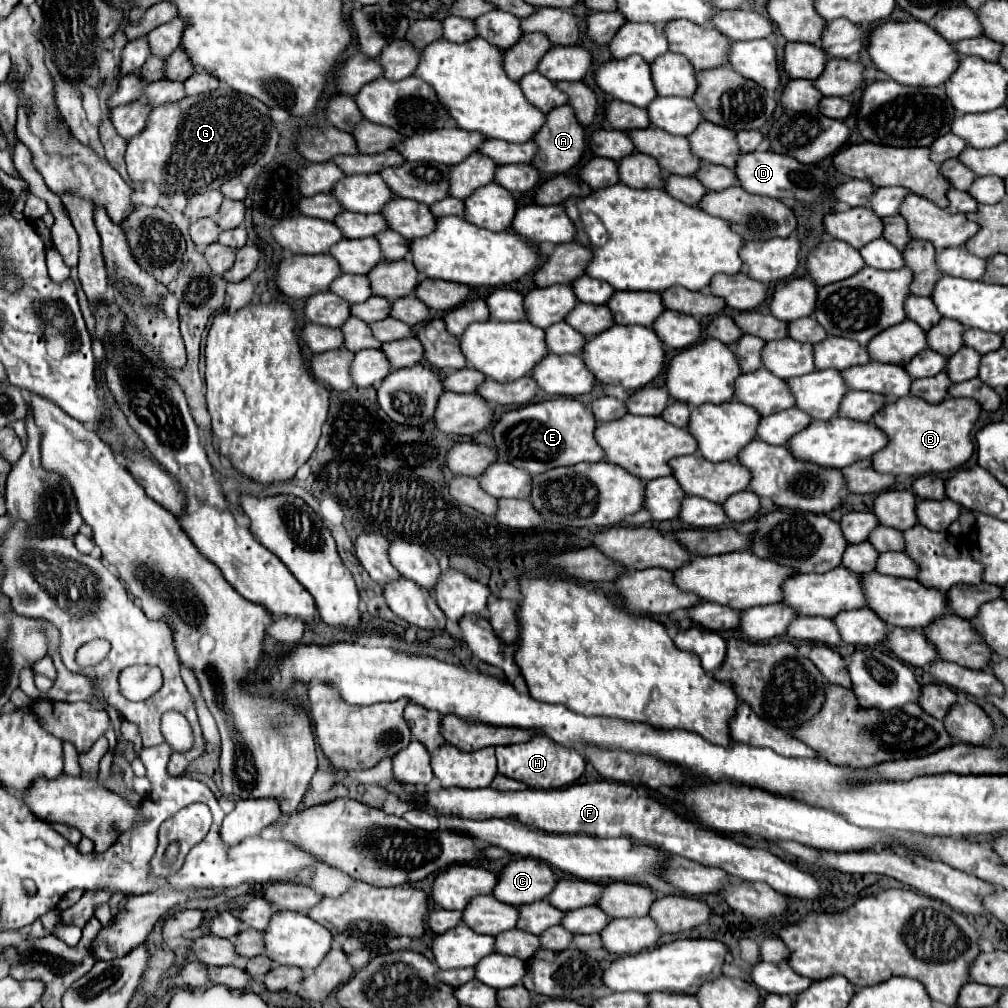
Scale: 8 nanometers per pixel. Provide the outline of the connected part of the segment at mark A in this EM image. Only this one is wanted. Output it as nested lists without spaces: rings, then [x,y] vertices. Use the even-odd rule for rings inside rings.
[[[568,104],[554,108],[552,112],[546,114],[544,128],[540,128],[540,134],[536,132],[534,142],[536,142],[540,154],[536,152],[536,156],[532,158],[530,164],[534,168],[538,168],[538,172],[544,172],[544,174],[564,174],[564,172],[568,172],[582,158],[584,146],[586,146],[584,130],[578,124],[578,120],[576,120],[576,116],[574,116],[574,112]]]

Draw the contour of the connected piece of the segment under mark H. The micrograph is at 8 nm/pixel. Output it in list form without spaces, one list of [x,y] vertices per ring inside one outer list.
[[[534,736],[530,742],[524,744],[510,744],[510,746],[496,746],[496,758],[498,758],[498,772],[524,782],[530,788],[542,788],[542,790],[554,790],[554,788],[566,788],[574,784],[586,768],[586,760],[576,748],[556,748],[552,740],[544,740],[544,736]]]

